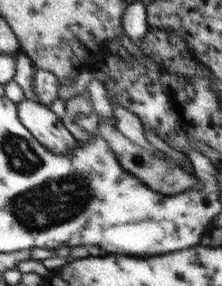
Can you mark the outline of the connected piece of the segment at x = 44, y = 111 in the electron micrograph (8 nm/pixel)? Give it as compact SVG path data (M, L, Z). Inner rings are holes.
M25 99L17 107L22 125L51 153L61 155L76 146L76 139L49 106Z

